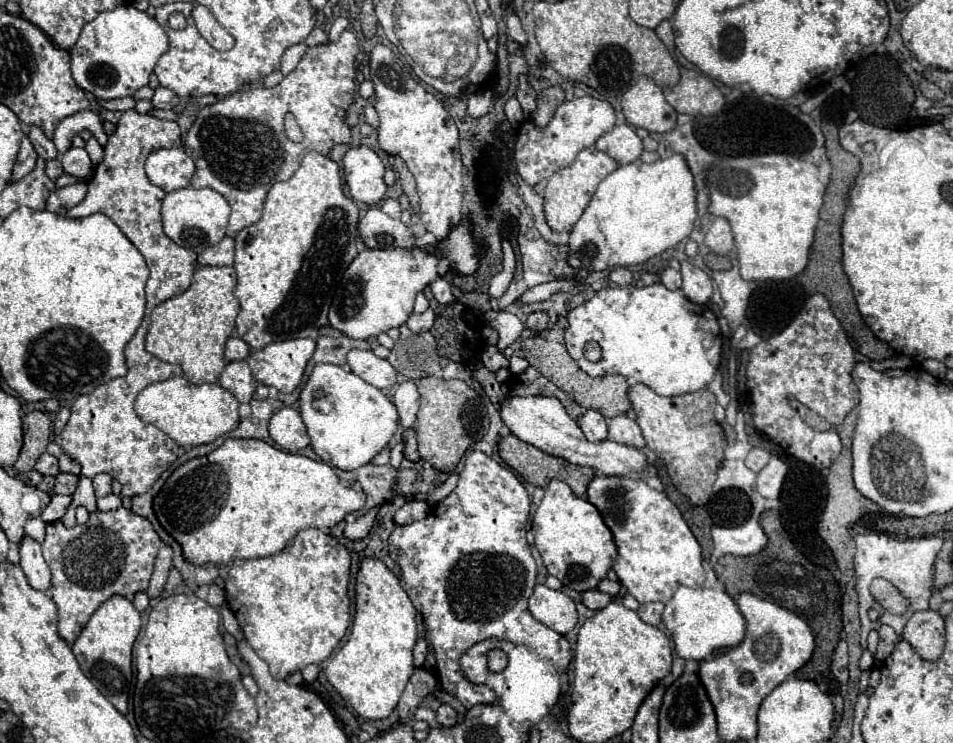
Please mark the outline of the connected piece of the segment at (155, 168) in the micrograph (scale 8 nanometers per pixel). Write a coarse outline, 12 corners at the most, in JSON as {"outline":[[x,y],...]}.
{"outline":[[182,147],[148,155],[146,175],[170,193],[190,185],[194,161]]}

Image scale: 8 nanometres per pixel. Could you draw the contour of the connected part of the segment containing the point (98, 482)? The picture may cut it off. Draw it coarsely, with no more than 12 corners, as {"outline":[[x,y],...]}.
{"outline":[[110,475],[94,477],[96,497],[106,497],[112,493]]}

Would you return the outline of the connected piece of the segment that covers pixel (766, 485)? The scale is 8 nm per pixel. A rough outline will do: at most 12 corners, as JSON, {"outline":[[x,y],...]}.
{"outline":[[780,457],[758,473],[758,493],[778,499],[786,471]]}

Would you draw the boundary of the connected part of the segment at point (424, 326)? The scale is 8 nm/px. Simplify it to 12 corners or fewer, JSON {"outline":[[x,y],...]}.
{"outline":[[432,309],[412,313],[406,325],[414,333],[428,331],[434,323]]}

